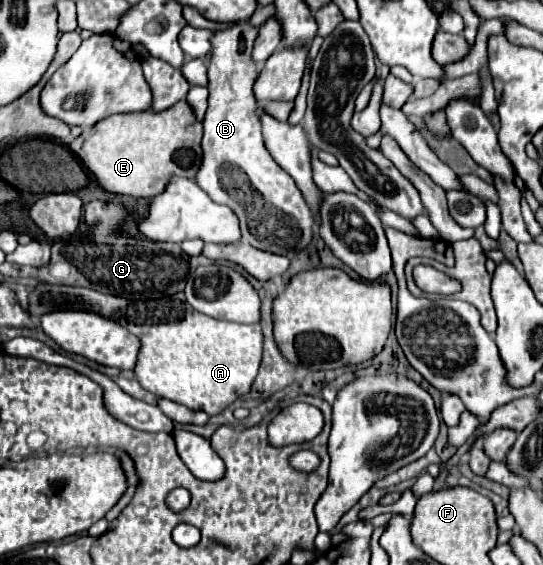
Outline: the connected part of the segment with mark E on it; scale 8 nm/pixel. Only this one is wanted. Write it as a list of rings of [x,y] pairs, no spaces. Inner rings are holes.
[[[187,101],[153,113],[117,113],[97,121],[69,143],[69,149],[81,159],[91,179],[109,193],[151,199],[165,189],[169,175],[193,179],[201,165],[203,125],[195,119]]]

